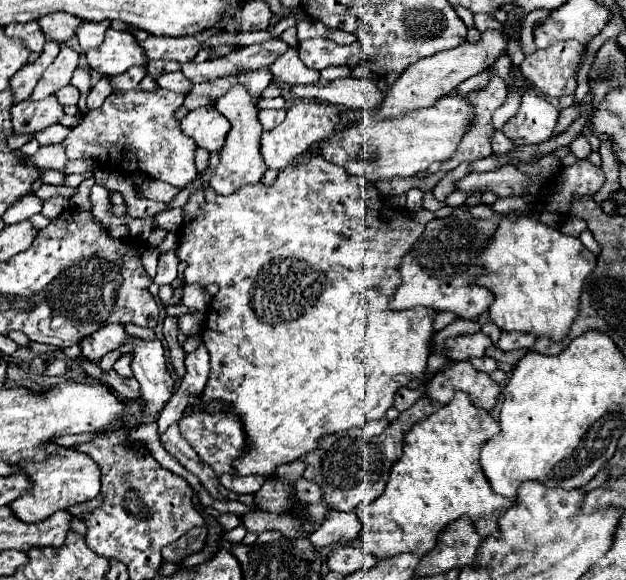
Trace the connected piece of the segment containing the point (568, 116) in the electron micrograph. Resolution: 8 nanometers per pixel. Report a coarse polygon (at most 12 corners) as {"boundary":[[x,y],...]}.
{"boundary":[[582,103],[560,111],[552,137],[566,131],[580,116]]}

